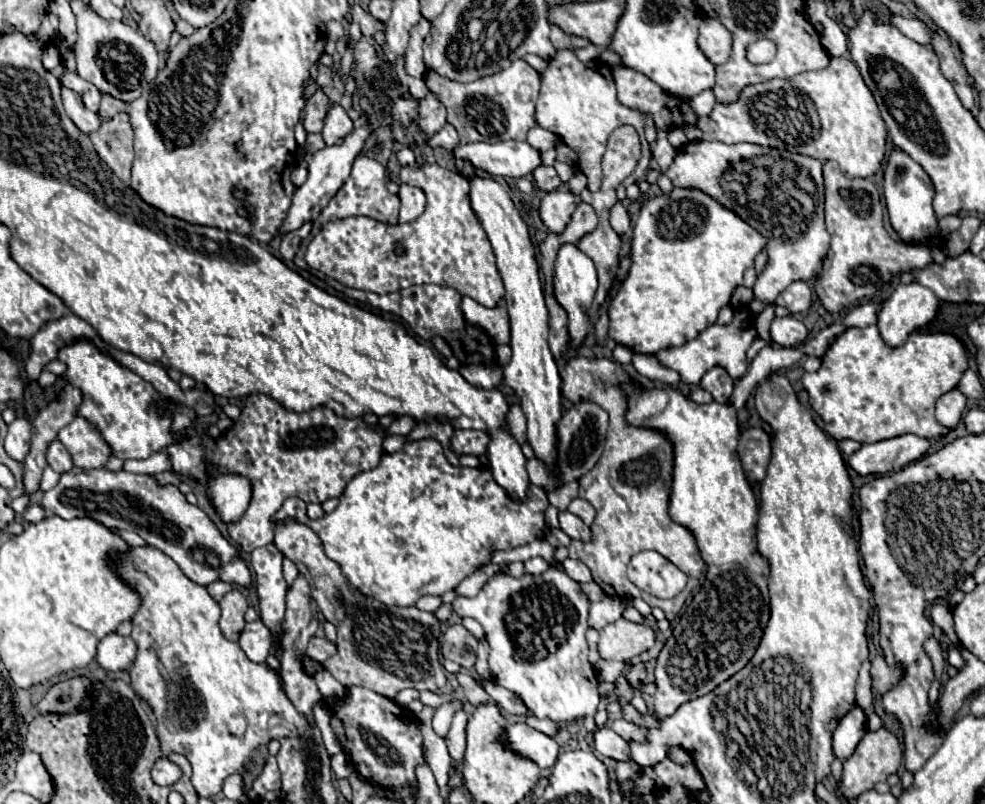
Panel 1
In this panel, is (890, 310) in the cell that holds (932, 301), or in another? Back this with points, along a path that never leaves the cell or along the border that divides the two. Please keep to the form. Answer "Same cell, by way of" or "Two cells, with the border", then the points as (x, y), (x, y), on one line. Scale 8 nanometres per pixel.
Same cell, by way of (917, 309), (892, 312)

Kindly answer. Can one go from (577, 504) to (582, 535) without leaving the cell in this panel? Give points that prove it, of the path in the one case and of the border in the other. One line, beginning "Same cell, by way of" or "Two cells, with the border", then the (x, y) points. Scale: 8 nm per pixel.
Two cells, with the border (568, 510), (571, 513), (577, 515), (577, 517), (580, 517), (583, 520), (583, 523), (585, 523), (585, 525), (590, 526)

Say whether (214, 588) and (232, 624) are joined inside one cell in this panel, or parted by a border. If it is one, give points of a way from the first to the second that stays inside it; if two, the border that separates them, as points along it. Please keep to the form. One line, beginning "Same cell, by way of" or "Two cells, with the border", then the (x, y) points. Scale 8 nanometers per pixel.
Two cells, with the border (219, 602), (227, 593), (229, 593), (229, 591), (232, 591), (234, 589)

